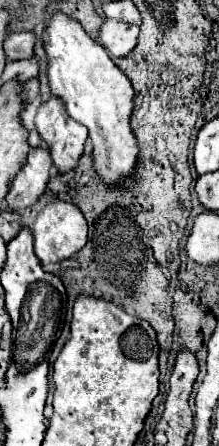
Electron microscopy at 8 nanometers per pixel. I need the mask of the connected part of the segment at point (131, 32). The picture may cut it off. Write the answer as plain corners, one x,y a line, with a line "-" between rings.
114,19
104,21
104,25
98,31
98,43
112,55
112,57
124,57
128,55
138,39
140,27
120,23

